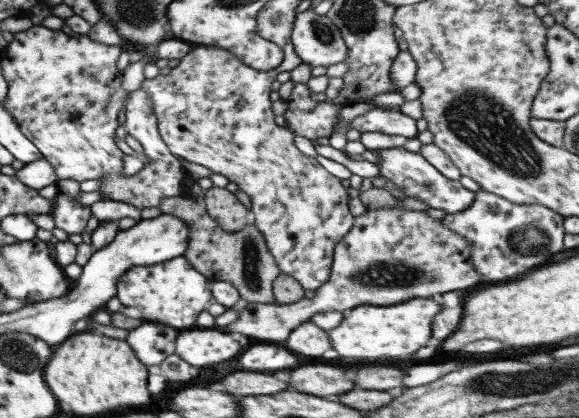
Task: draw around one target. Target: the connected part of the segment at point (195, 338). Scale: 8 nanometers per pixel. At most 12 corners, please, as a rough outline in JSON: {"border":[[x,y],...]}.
{"border":[[215,327],[178,335],[175,354],[195,367],[241,351]]}

